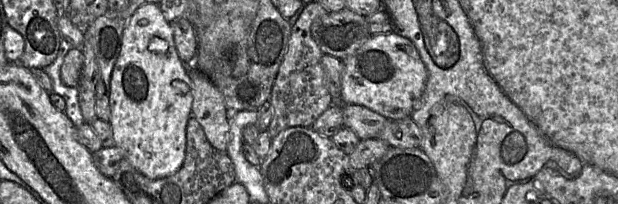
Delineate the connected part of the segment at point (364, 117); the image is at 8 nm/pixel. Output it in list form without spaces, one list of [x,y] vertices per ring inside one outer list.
[[[342,105],[344,127],[355,132],[360,140],[377,138],[388,120],[362,105]]]

